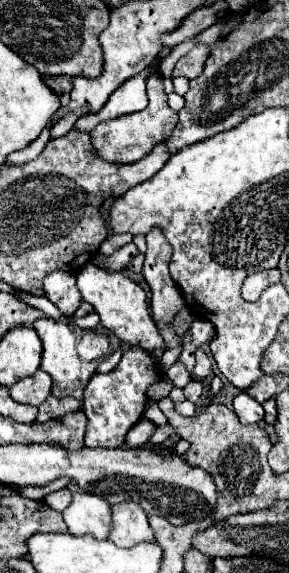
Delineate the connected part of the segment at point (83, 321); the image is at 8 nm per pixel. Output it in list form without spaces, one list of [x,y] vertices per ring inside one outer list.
[[[91,312],[91,314],[83,316],[83,318],[71,320],[71,324],[73,324],[73,326],[79,326],[79,328],[83,328],[83,330],[89,330],[89,328],[95,328],[95,326],[99,324],[99,316],[97,316],[95,312]]]

